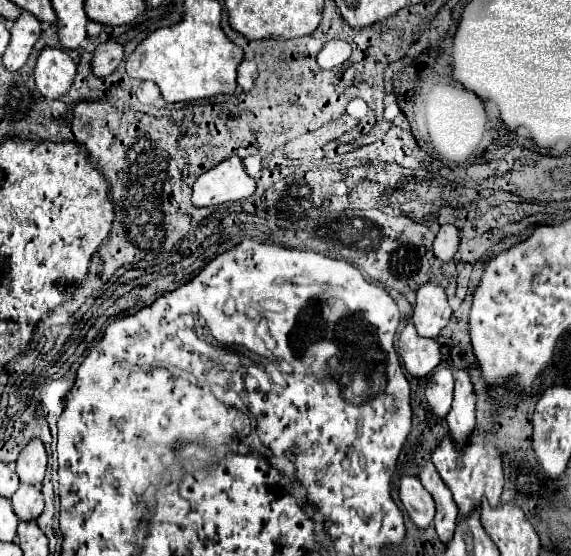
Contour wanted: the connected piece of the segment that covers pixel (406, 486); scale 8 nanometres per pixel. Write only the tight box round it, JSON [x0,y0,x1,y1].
[400,475,436,529]

